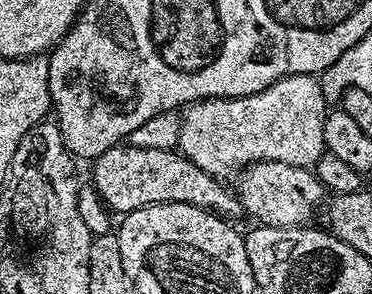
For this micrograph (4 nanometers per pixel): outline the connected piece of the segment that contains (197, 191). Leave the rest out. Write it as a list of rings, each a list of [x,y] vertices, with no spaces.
[[[119,144],[93,159],[92,166],[92,185],[98,197],[118,216],[125,216],[145,206],[158,206],[161,202],[183,202],[219,216],[243,213],[237,193],[231,187],[229,190],[221,186],[218,183],[221,181],[215,175],[204,172],[204,168],[196,168],[196,164],[182,157],[177,149],[161,150]]]

